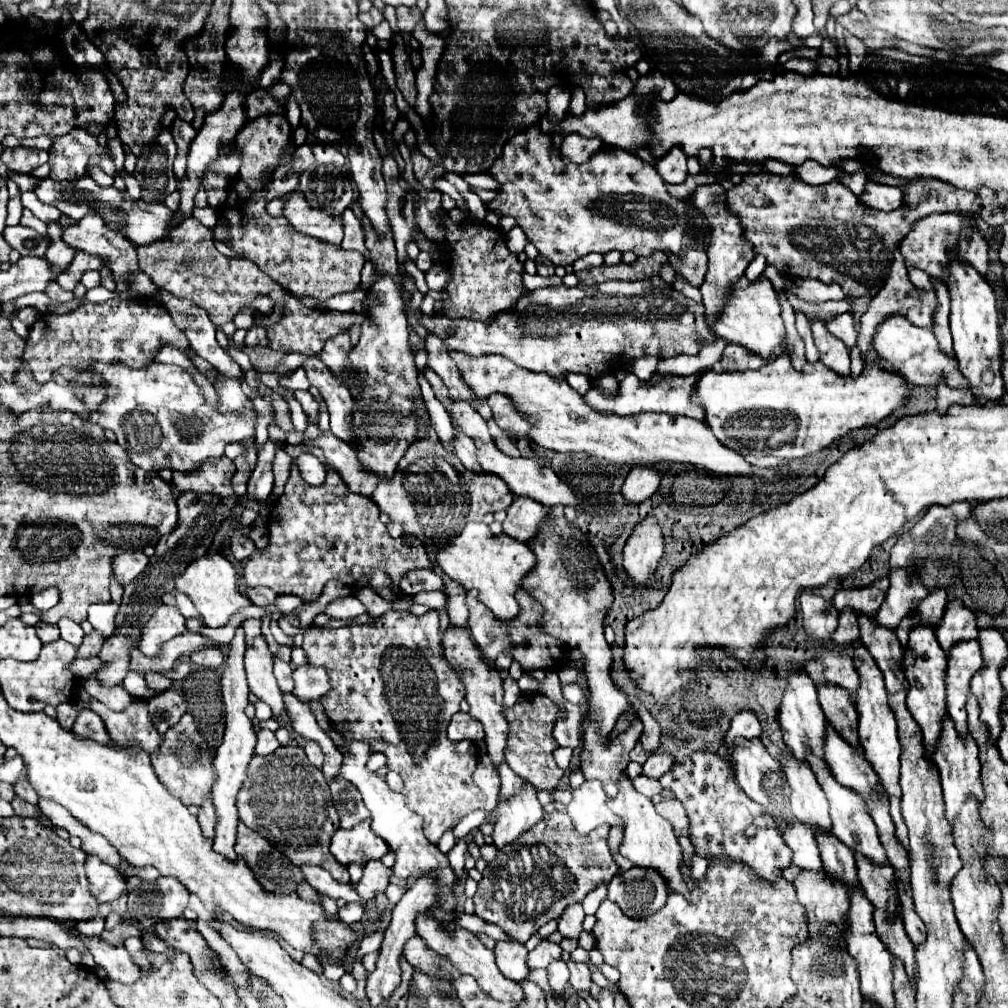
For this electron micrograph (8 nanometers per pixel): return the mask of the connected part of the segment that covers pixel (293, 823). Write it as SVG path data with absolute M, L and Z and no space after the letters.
M280 746L268 756L254 756L248 778L238 792L240 820L254 832L262 834L276 850L280 850L296 866L322 866L340 884L350 884L348 868L330 854L330 838L340 828L328 784L316 766L310 766L300 746Z

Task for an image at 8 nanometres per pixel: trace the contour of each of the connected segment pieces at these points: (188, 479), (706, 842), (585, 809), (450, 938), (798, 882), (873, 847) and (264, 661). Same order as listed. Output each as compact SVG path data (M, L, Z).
M226 456L216 458L214 462L204 464L196 472L174 472L174 486L178 492L198 492L198 494L216 494L222 498L232 496L230 480L236 472L236 466Z
M696 752L694 758L676 764L668 774L660 778L662 788L674 792L684 804L690 818L690 842L698 856L730 856L746 862L762 878L772 878L774 870L784 870L792 862L790 848L786 846L776 820L764 814L760 804L750 800L734 778L734 768L720 756L714 760L704 758L706 752Z
M586 780L582 786L572 790L572 802L566 810L580 834L588 834L604 822L610 826L622 824L622 820L608 810L606 798L608 796L598 780Z
M420 914L418 920L416 920L416 932L426 940L426 944L428 944L434 952L438 952L440 956L448 958L448 960L458 968L460 974L470 974L470 976L474 976L474 980L478 982L478 986L480 986L488 996L492 996L494 1000L502 1000L502 1002L510 1002L510 1000L512 1000L512 1002L516 1002L516 1004L522 1004L522 1002L524 1002L522 986L520 986L518 982L510 982L508 978L502 976L502 972L498 970L498 966L496 966L496 962L494 962L494 952L488 950L488 948L486 948L474 934L470 934L468 930L458 928L456 932L446 932L446 930L442 930L434 920L430 920L430 918L426 918L424 914Z
M800 870L794 876L794 886L798 892L798 902L806 906L808 912L808 932L810 938L820 936L820 928L834 922L840 930L846 928L844 914L848 910L848 894L842 886L834 886L830 878L826 878L826 870L822 874L810 874L810 870Z
M810 758L810 766L818 778L818 784L822 786L828 804L830 804L830 818L832 818L832 832L836 834L836 838L840 842L844 842L850 850L864 854L866 858L870 858L872 862L884 864L886 862L886 852L882 850L880 838L878 838L878 828L874 826L872 816L868 814L862 798L858 798L858 794L854 794L854 790L846 790L846 786L838 786L838 782L834 782L834 776L830 774L830 768L826 762L822 762L822 758Z
M264 636L254 638L252 646L246 648L244 666L246 666L246 674L248 674L250 692L254 692L260 700L264 700L272 708L272 712L278 716L284 710L284 702L282 702L282 692L272 674L274 656L272 656Z

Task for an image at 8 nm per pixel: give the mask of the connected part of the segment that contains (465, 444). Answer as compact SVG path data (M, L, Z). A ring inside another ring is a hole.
M454 432L452 446L456 450L456 456L464 464L464 468L468 468L468 470L480 470L480 464L476 460L476 446L474 446L472 438L468 438L462 432Z

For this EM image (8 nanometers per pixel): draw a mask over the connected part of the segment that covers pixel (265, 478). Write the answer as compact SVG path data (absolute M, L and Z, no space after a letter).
M268 440L262 446L262 452L258 454L258 462L256 468L250 476L248 482L248 494L242 496L242 500L266 500L272 492L274 486L274 478L272 478L272 462L274 462L274 454L276 454L276 440Z

